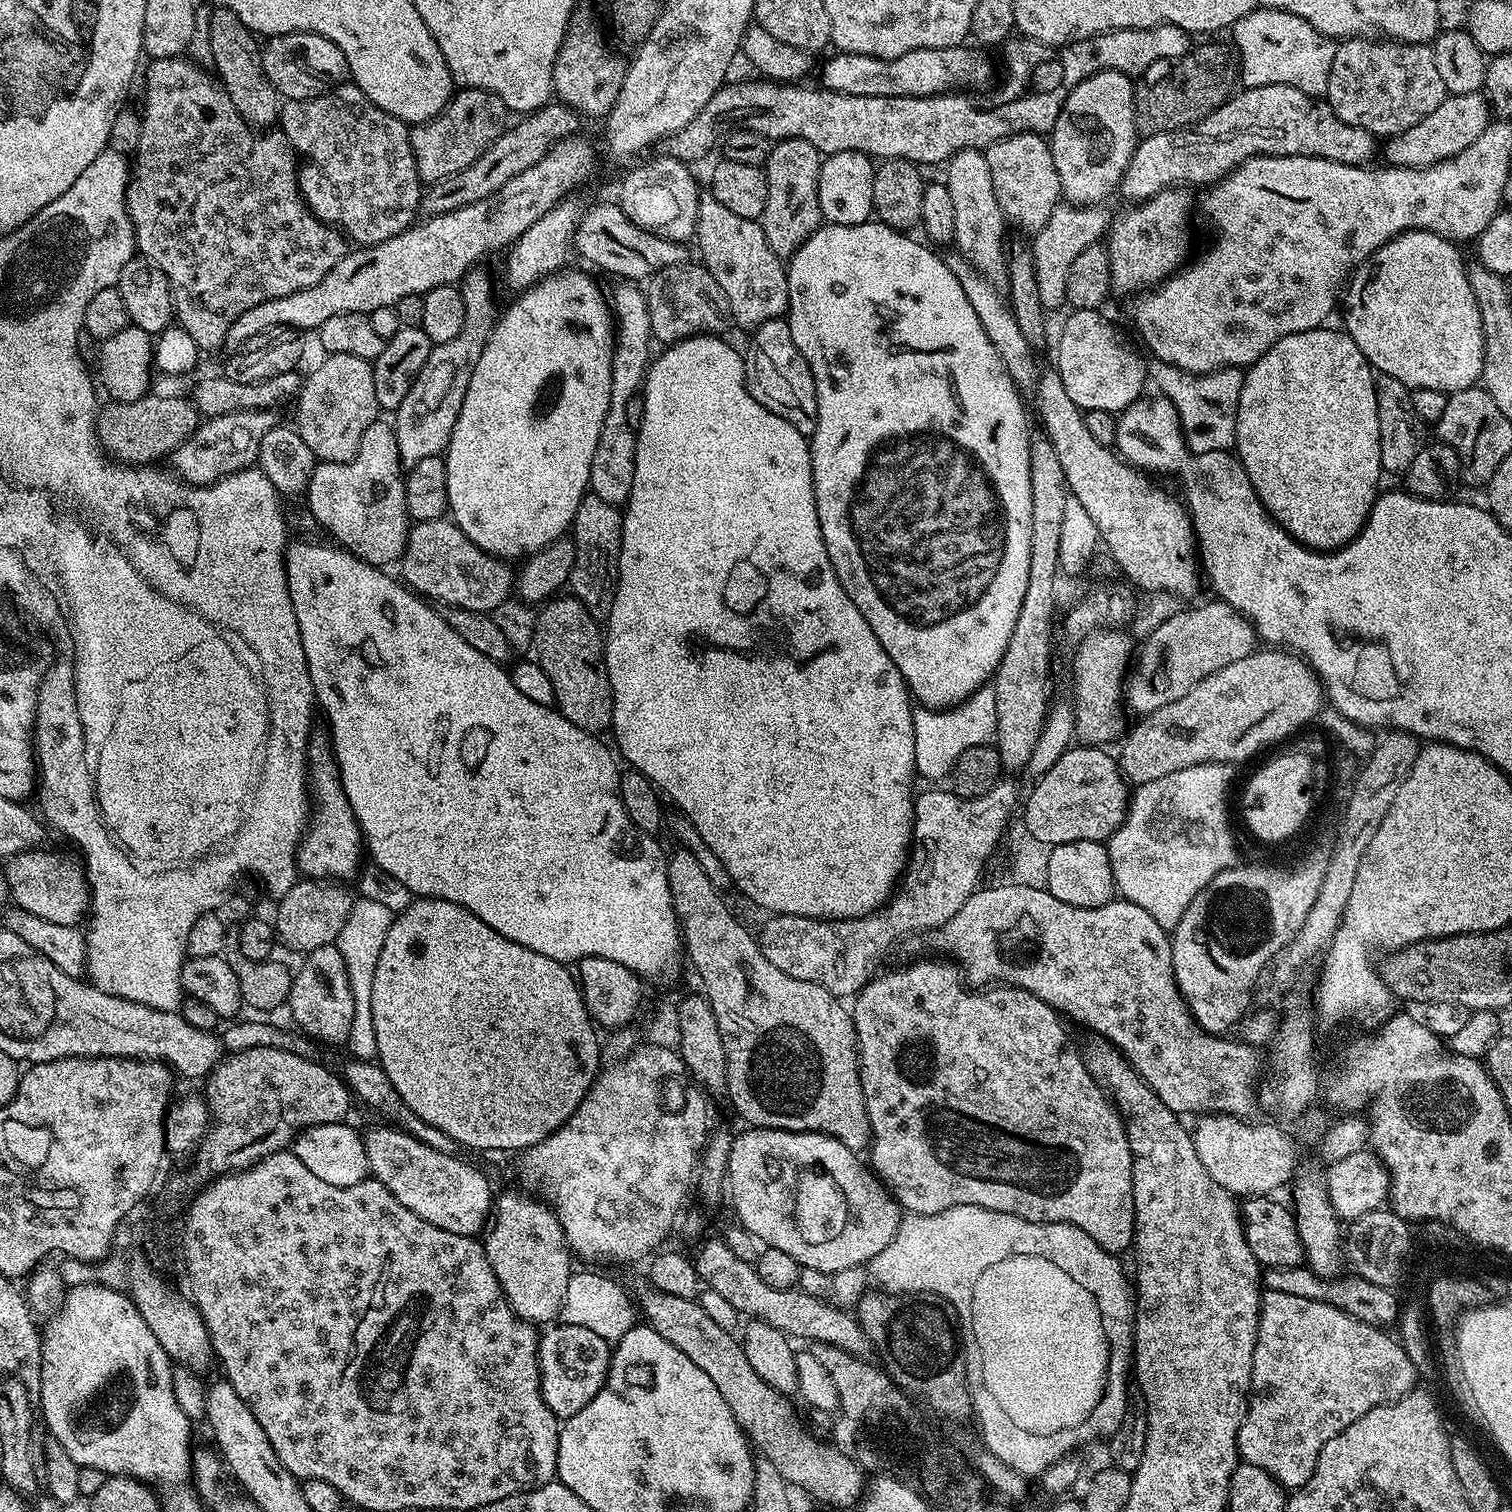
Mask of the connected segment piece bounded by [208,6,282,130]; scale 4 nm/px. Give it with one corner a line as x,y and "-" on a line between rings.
220,6
212,12
208,20
208,48
212,51
212,60
216,63
215,75
226,90
230,102
234,102
234,110
252,130
268,130
277,123
280,115
281,97
276,87
270,83
260,64
257,37
226,6

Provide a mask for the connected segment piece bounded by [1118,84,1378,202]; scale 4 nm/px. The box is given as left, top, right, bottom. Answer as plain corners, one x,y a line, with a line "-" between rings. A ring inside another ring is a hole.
1271,84
1244,88
1229,96
1223,106
1216,108
1205,120
1199,120
1197,124
1180,128
1177,132
1163,132
1143,137
1130,158
1130,166
1126,166
1126,174
1120,180
1118,192
1119,195
1124,195
1128,202
1139,202
1149,200
1151,196
1167,188
1193,186
1192,184
1211,186
1227,176
1240,161
1248,159
1249,156
1313,156
1343,164
1364,166
1371,161
1368,159
1375,152
1377,155
1377,137
1358,126
1346,125
1332,113
1327,103
1307,96
1294,86

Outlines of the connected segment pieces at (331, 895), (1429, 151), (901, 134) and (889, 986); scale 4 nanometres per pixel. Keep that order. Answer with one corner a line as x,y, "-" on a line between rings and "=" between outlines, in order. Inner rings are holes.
307,878
298,880
294,886
286,892
284,896
279,897
277,901
276,912
278,914
276,920
274,919
274,928
277,933
277,941
292,949
300,952
299,954
307,954
318,949
320,946
335,943
338,939
338,934
344,926
349,912
354,903
354,896
344,890
345,888
337,881
315,881
=
1483,91
1471,92
1470,94
1445,95
1442,106
1426,114
1418,126
1410,126
1410,130
1402,130
1402,134
1387,137
1385,146
1382,148
1384,156
1393,168
1429,168
1454,154
1462,154
1466,146
1471,146
1486,130
1494,113
1488,107
1488,100
=
1159,24
1153,28
1115,28
1112,32
1103,32
1097,36
1091,36
1085,40
1079,40
1073,44
1040,44
1037,40
1029,40
1027,38
1012,38
1003,45
1004,51
1004,81
997,86
993,92
984,92
981,96
971,96
973,93
968,90
949,90
947,92
940,92
936,96
903,96
902,98
866,98
865,96
855,96
854,94
842,94
841,92
831,92
829,88
823,86
815,86
816,88
803,88
805,85
800,82
759,82
760,84
732,84
733,82
725,83
724,87
719,88
714,94
714,98
710,98
710,102
706,102
706,106
694,118
694,122
690,122
682,130
678,130
672,136
669,136
666,141
667,155
674,157
676,160
685,162
693,162
692,160
700,160
712,147
717,147
718,138
723,138
729,132
735,132
737,128
742,130
754,130
754,134
762,134
766,139
773,142
778,140
805,140
810,142
810,146
817,148
821,154
831,154
834,152
863,152
869,158
879,158
881,161
886,160
908,160
911,164
917,166
925,166
924,164
940,164
943,165
955,152
960,152
963,148
979,148
981,150
988,148
992,144
997,144
1002,138
1013,136
1019,132
1038,132
1041,134
1051,133
1054,122
1058,118
1058,114
1062,110
1062,106
1066,102
1068,92
1074,90
1074,86
1078,86
1078,82
1082,82
1086,78
1090,78
1095,72
1105,72
1106,70
1114,70
1121,72
1133,78
1139,78
1148,67
1151,66
1155,60
1168,60
1167,62
1175,61
1177,58
1184,56
1190,51
1189,33
1184,32
1178,26
1173,24
=
916,958
913,964
896,968
893,972
881,971
873,975
850,1004
852,1021
856,1027
862,1094
872,1131
872,1171
896,1197
901,1209
912,1214
944,1214
947,1208
973,1204
977,1210
998,1210
1002,1214
1026,1218
1026,1222
1078,1226
1078,1230
1086,1230
1086,1234
1090,1234
1090,1238
1094,1238
1102,1250
1113,1254
1131,1249
1136,1235
1136,1211
1132,1189
1132,1151
1124,1129
1124,1119
1117,1112
1116,1105
1109,1100
1107,1092
1089,1074
1083,1055
1072,1045
1064,1029
1065,1021
1061,1013
1042,1002
1042,998
1021,988
988,986
983,990
970,990
961,969
955,963
944,958
920,959
924,958

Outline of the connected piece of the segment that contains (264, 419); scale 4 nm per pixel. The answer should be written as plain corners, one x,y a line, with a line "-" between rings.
251,408
205,419
196,432
190,434
190,438
186,438
186,442
182,442
173,450
170,457
171,471
185,484
199,486
213,484
223,476
253,467
260,454
262,434
277,427
276,414
267,408

